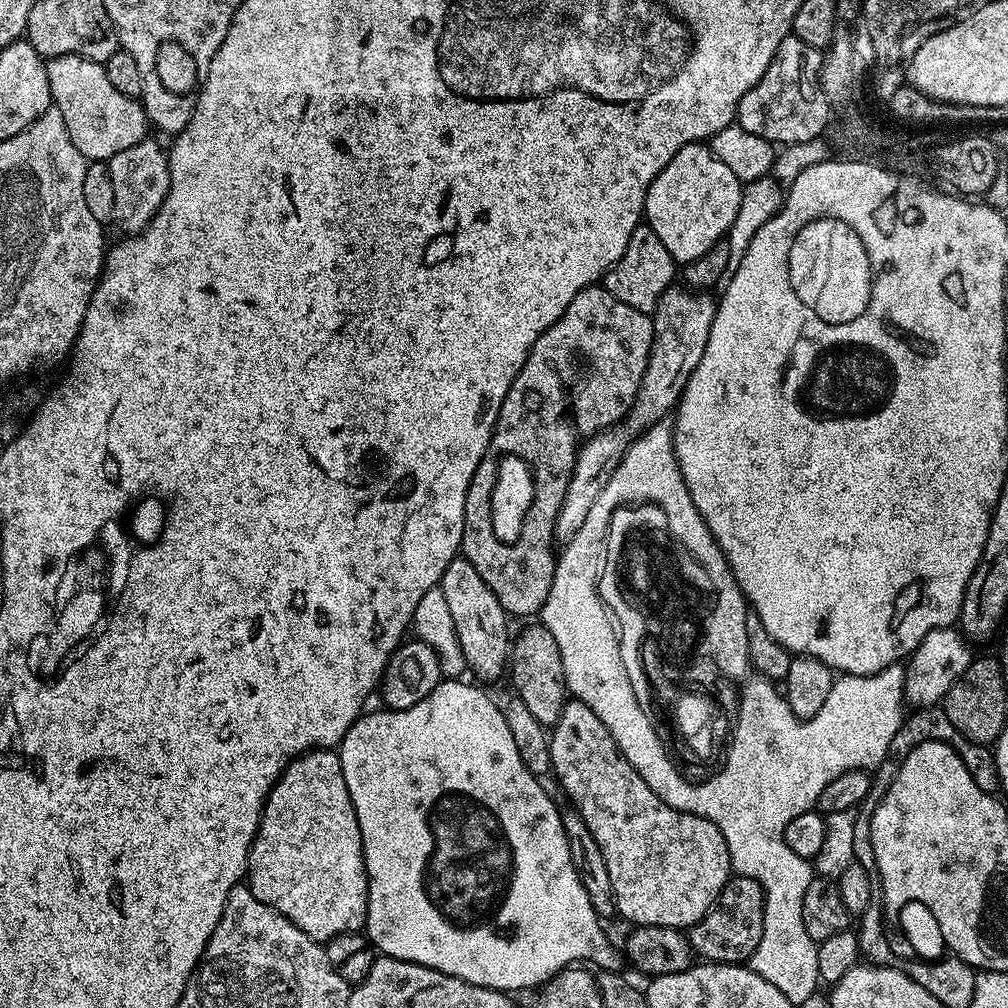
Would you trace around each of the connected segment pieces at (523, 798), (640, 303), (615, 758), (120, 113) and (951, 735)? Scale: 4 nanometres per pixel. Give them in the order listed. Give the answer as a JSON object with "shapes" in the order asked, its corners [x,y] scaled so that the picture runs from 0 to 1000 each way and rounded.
{"shapes":[[[[438,674],[437,680],[431,685],[427,685],[427,688],[423,692],[419,692],[419,696],[415,696],[415,700],[407,700],[407,704],[395,704],[394,706],[376,704],[377,706],[369,707],[366,705],[364,708],[358,709],[357,713],[347,720],[347,724],[335,739],[337,755],[339,756],[339,768],[343,772],[343,784],[347,784],[347,796],[351,800],[351,808],[355,812],[355,823],[359,827],[359,839],[361,840],[361,858],[365,864],[365,916],[363,918],[363,928],[380,947],[389,948],[393,952],[418,956],[424,960],[435,962],[443,968],[449,968],[455,972],[473,976],[476,979],[500,982],[504,980],[503,976],[532,976],[531,978],[539,978],[549,968],[553,968],[564,958],[570,957],[572,955],[571,948],[584,946],[587,933],[596,932],[597,913],[596,910],[588,906],[585,891],[573,871],[573,863],[569,863],[569,855],[565,851],[565,839],[562,835],[562,823],[558,823],[557,803],[555,801],[552,802],[551,796],[544,791],[543,784],[536,779],[539,777],[524,763],[522,756],[518,756],[518,748],[514,748],[514,739],[510,737],[510,731],[506,729],[506,720],[502,720],[499,701],[495,697],[492,699],[478,684],[471,683],[471,681],[476,681],[471,678],[468,678],[469,680],[460,678],[459,674]]],[[[637,220],[629,228],[629,232],[625,232],[625,240],[621,240],[621,252],[617,252],[617,256],[613,256],[613,260],[609,260],[609,264],[598,274],[597,285],[609,292],[613,300],[621,300],[621,304],[629,304],[629,308],[646,312],[650,310],[657,292],[668,285],[670,278],[667,277],[670,274],[672,277],[671,257],[667,255],[665,248],[661,248],[657,236],[649,232],[646,224]]],[[[564,693],[563,697],[560,699],[554,716],[547,719],[546,752],[550,770],[556,773],[561,788],[567,793],[564,794],[566,801],[577,808],[577,815],[581,815],[581,819],[585,819],[585,827],[589,827],[589,835],[593,835],[593,843],[597,843],[597,851],[601,851],[601,864],[605,866],[605,879],[611,892],[612,906],[628,919],[640,917],[641,919],[661,919],[662,921],[682,923],[688,917],[692,916],[705,903],[707,895],[714,890],[714,884],[718,882],[720,875],[727,868],[724,843],[720,843],[720,831],[716,831],[716,823],[712,823],[712,819],[701,813],[699,810],[674,806],[661,800],[661,796],[657,796],[653,792],[653,788],[649,788],[649,784],[645,784],[645,780],[641,780],[641,776],[637,776],[637,768],[633,768],[633,764],[629,764],[629,760],[625,760],[625,756],[621,756],[621,752],[613,744],[605,724],[601,724],[601,720],[597,720],[597,712],[593,712],[593,708],[589,708],[589,704],[585,704],[585,700],[581,700],[576,694]]],[[[53,56],[47,61],[48,76],[50,77],[50,93],[53,104],[62,109],[62,117],[65,117],[65,129],[77,145],[77,149],[88,161],[106,161],[118,153],[120,149],[126,149],[149,131],[149,120],[143,112],[143,104],[138,98],[120,93],[105,77],[105,69],[98,60],[86,60],[84,56]]],[[[926,700],[902,705],[893,718],[891,728],[887,728],[887,736],[883,736],[882,749],[867,764],[863,788],[859,788],[859,792],[853,797],[852,802],[848,803],[847,854],[855,859],[855,863],[859,863],[859,867],[863,867],[867,871],[871,870],[871,855],[867,851],[867,839],[863,831],[867,804],[871,804],[871,796],[875,796],[879,784],[883,784],[883,780],[889,771],[889,766],[893,763],[893,754],[890,752],[901,750],[903,744],[907,744],[907,740],[915,740],[915,736],[918,733],[933,734],[936,738],[941,738],[954,752],[958,764],[962,764],[966,776],[970,776],[970,780],[974,780],[974,784],[985,788],[993,785],[990,764],[988,763],[988,752],[985,743],[981,741],[981,739],[962,736],[962,732],[958,732],[958,728],[952,727],[950,723],[946,721],[946,716],[942,716],[942,712],[938,712],[936,701]]]]}

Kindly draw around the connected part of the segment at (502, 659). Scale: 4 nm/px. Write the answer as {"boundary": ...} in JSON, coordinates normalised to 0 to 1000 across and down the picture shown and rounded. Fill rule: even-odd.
{"boundary":[[[459,554],[444,557],[436,582],[442,589],[450,624],[453,625],[458,648],[461,649],[463,666],[472,670],[473,676],[492,675],[499,667],[501,670],[506,659],[506,612],[494,593],[490,593],[490,585],[478,577],[478,569],[474,569],[474,565],[470,565],[470,562],[466,562],[466,558]]]}

